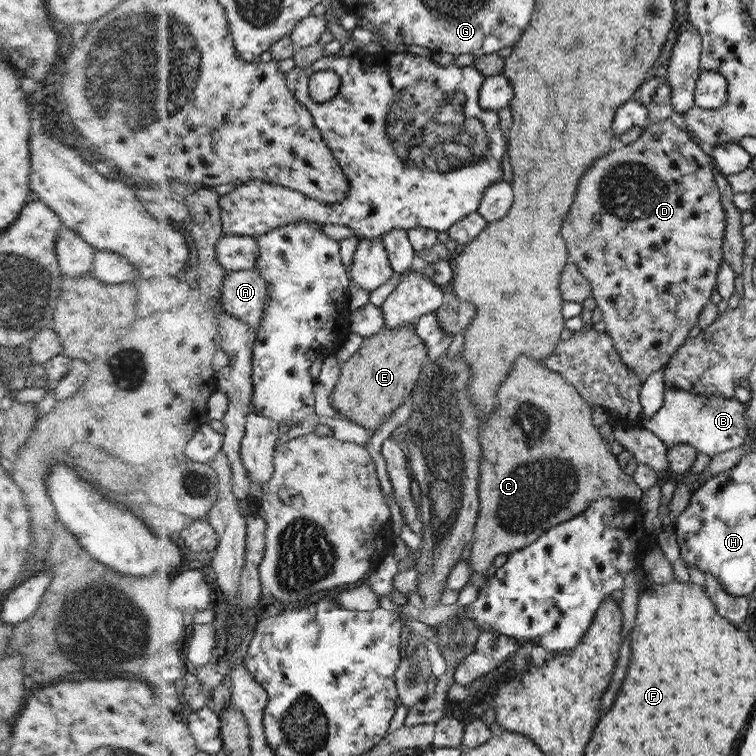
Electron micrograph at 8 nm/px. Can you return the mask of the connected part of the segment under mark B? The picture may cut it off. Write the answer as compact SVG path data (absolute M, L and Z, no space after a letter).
M668 388L665 389L663 405L650 418L642 421L642 428L653 432L662 442L665 442L668 448L677 444L687 444L693 446L697 451L715 455L743 446L749 434L749 419L746 418L745 404L734 397L725 398L724 394L702 396L683 390L683 388Z

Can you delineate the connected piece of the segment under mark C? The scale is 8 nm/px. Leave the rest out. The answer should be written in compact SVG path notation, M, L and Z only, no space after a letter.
M523 355L518 357L512 370L501 384L502 390L498 389L498 410L491 414L488 420L484 422L482 432L480 434L480 441L482 442L484 457L481 460L481 518L478 522L477 533L475 534L475 541L472 545L472 555L468 560L468 564L473 568L473 576L469 584L477 584L480 586L485 579L484 575L486 569L493 564L493 559L498 557L498 554L515 553L516 550L525 549L526 546L532 545L538 537L542 537L548 530L561 524L562 522L570 521L578 514L585 513L585 510L594 502L602 497L624 498L640 498L643 496L643 490L634 483L633 477L628 476L623 470L620 470L616 456L610 452L610 448L606 446L606 442L600 436L601 432L596 430L596 426L592 424L592 408L582 400L580 391L577 390L572 383L561 375L558 371L550 370L543 362L534 359L530 355Z

